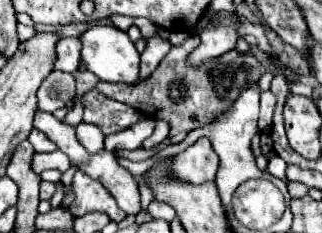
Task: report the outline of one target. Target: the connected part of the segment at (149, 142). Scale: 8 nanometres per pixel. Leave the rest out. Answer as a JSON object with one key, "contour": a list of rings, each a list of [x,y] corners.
{"contour":[[[155,122],[155,132],[143,142],[143,146],[145,146],[145,148],[153,148],[153,146],[157,146],[161,140],[165,140],[167,134],[169,134],[169,126],[167,126],[165,122]]]}

